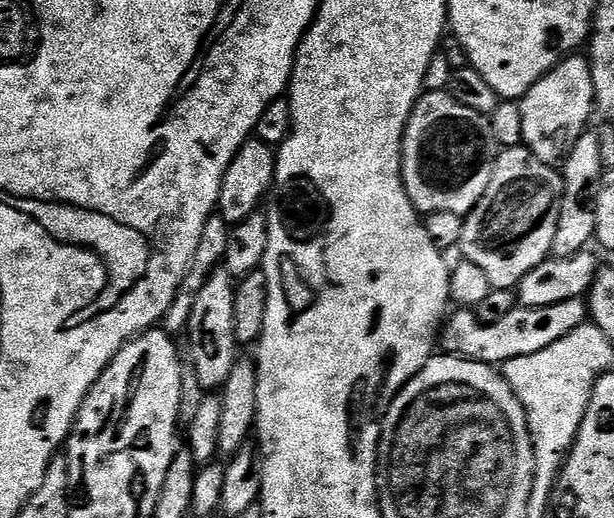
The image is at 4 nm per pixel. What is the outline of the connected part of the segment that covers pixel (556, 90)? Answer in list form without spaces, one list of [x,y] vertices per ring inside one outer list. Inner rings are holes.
[[[581,53],[565,56],[520,100],[524,146],[539,157],[539,161],[550,165],[564,164],[581,134],[590,126],[596,97],[593,67],[588,58]]]

